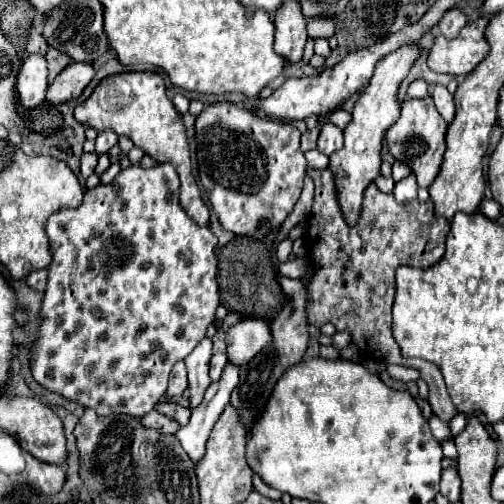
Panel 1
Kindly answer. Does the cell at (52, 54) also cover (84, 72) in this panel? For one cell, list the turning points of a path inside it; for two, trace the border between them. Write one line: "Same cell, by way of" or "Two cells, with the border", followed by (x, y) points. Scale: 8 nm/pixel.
Two cells, with the border (48, 84), (51, 84), (57, 78), (57, 75), (59, 75), (59, 73), (61, 73), (61, 71), (67, 65), (70, 65), (72, 62)

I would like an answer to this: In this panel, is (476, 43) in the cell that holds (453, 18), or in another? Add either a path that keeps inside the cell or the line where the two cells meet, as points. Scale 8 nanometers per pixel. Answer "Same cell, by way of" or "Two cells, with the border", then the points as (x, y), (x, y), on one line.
Two cells, with the border (435, 37), (443, 36), (447, 39), (454, 39), (455, 37), (457, 37), (457, 35), (459, 35), (461, 29), (463, 29), (463, 27), (468, 22)

